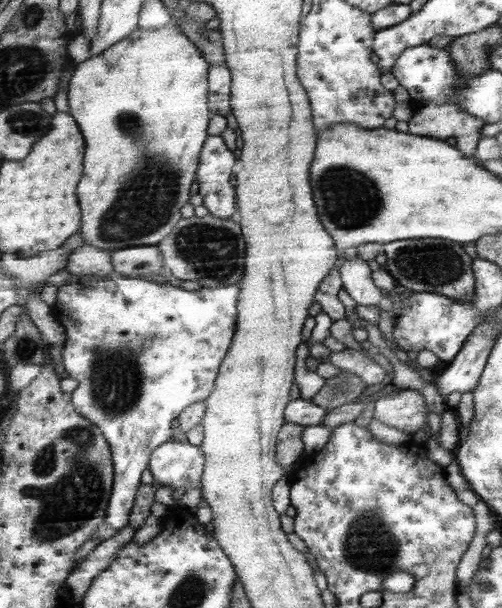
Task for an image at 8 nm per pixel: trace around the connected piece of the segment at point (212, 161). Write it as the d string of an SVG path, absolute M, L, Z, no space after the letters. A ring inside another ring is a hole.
M208 136L200 152L197 182L198 194L203 197L203 206L211 216L236 219L236 190L231 185L233 166L236 166L235 154L225 145L223 138Z

